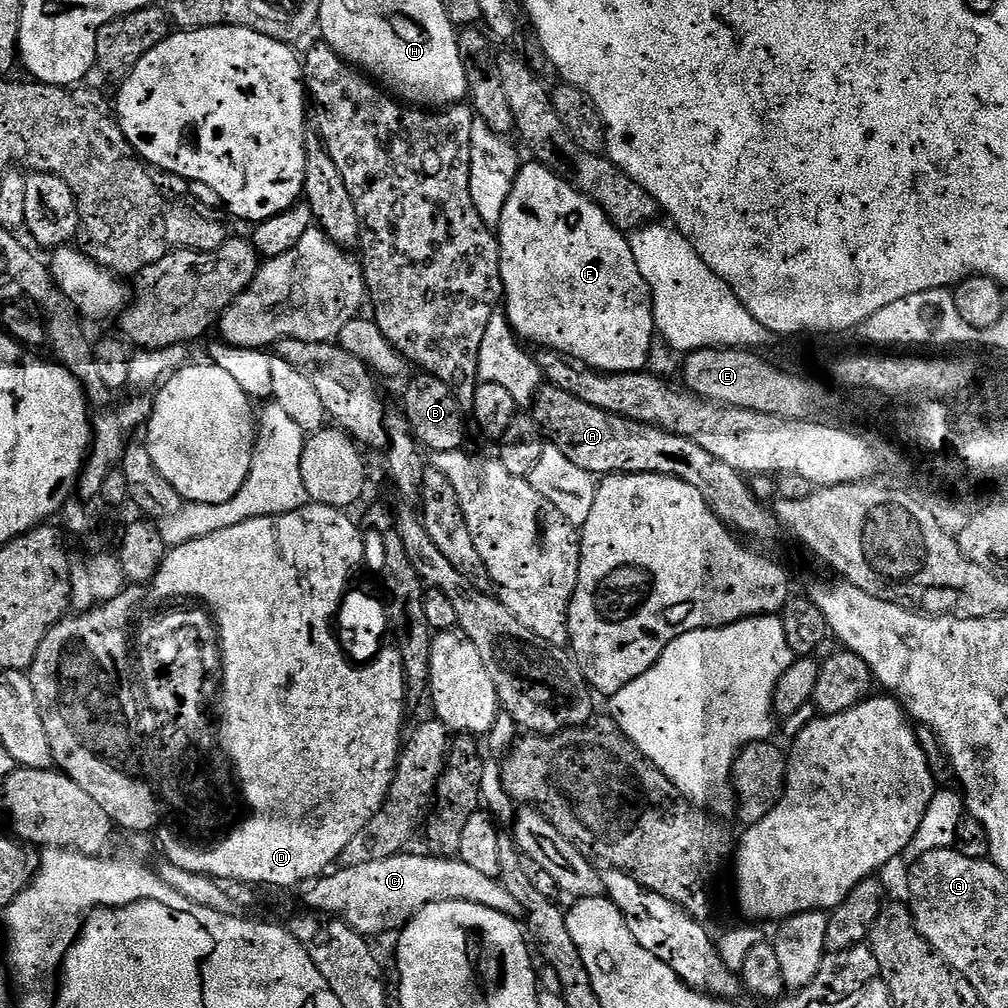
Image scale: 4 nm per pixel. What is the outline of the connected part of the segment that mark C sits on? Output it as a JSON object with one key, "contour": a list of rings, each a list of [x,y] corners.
{"contour":[[[405,850],[399,856],[382,858],[378,862],[362,862],[362,866],[337,867],[329,871],[307,885],[308,893],[304,896],[307,907],[325,917],[336,917],[367,938],[403,929],[419,908],[439,900],[474,902],[513,918],[521,915],[514,894],[510,894],[497,877],[481,874],[458,858],[419,856],[412,851]]]}

